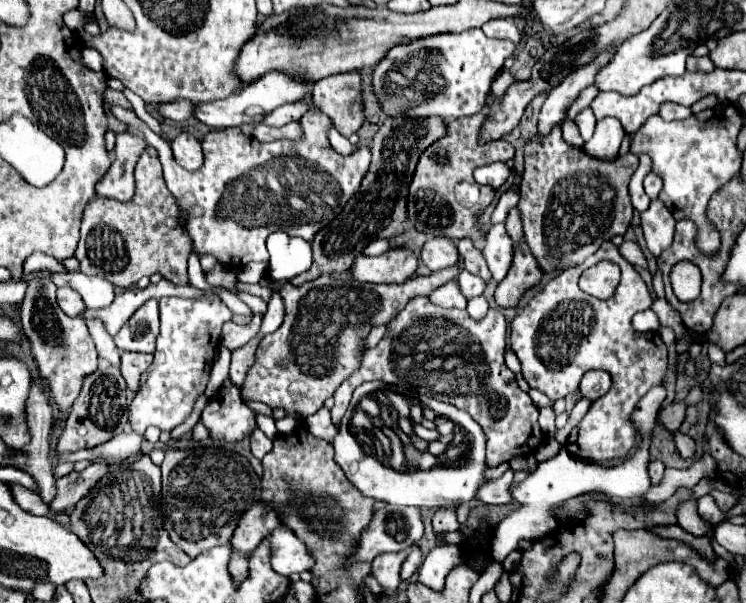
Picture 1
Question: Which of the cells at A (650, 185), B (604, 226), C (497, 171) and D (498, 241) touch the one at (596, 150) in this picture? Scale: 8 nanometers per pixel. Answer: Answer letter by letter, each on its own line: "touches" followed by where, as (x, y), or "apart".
A: apart
B: touches (598, 157)
C: apart
D: apart

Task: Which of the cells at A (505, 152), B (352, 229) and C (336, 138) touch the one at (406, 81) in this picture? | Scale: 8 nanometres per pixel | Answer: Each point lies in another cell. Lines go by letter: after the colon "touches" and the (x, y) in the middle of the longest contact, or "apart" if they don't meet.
A: touches (468, 115)
B: touches (417, 116)
C: apart

